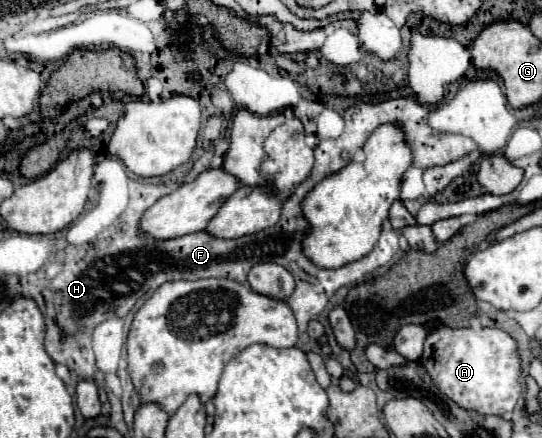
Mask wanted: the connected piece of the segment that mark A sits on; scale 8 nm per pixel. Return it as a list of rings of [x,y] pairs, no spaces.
[[[435,329],[429,339],[437,339],[429,357],[421,357],[423,367],[433,377],[435,385],[453,399],[459,407],[473,409],[481,415],[503,415],[513,411],[523,389],[519,385],[521,365],[517,359],[515,341],[501,329]]]

